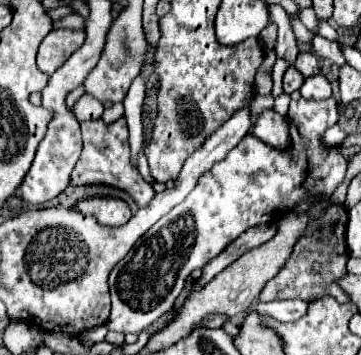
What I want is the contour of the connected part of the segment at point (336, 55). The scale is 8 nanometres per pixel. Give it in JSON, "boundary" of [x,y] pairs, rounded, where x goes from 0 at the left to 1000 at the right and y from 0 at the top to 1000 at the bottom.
{"boundary":[[[873,101],[873,107],[867,107],[867,135],[873,135],[873,146],[878,146],[884,158],[917,169],[922,180],[934,180],[934,186],[950,186],[950,180],[956,180],[950,135],[945,135],[934,118],[906,113],[906,107],[889,107],[889,101]]]}

